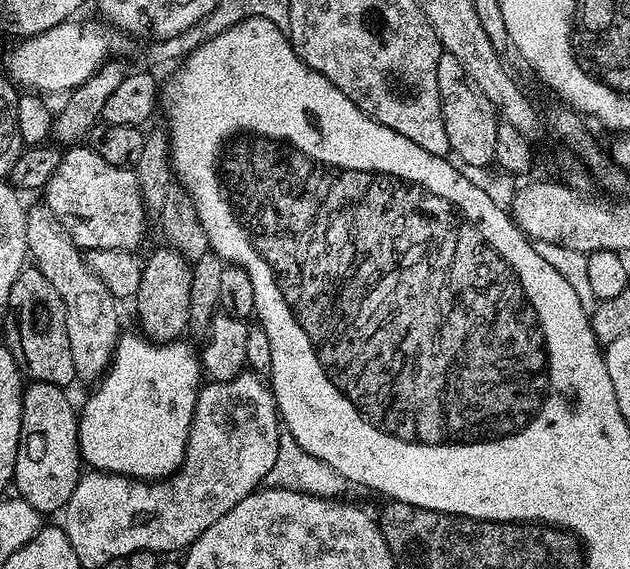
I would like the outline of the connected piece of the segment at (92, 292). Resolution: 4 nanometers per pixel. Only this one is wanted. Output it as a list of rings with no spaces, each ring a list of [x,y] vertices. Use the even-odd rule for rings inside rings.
[[[46,203],[28,209],[26,223],[28,252],[34,267],[50,279],[54,291],[62,295],[66,307],[66,335],[70,339],[70,355],[74,358],[76,376],[82,382],[95,382],[104,370],[112,364],[112,354],[116,352],[116,342],[122,336],[120,313],[116,310],[117,298],[94,275],[85,254],[68,238],[68,232],[58,223],[54,211]]]

